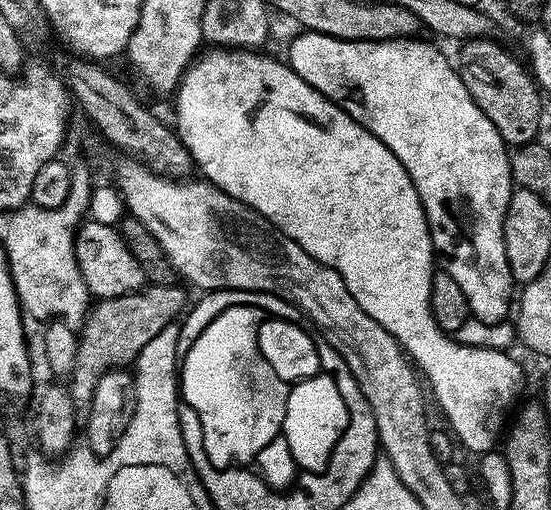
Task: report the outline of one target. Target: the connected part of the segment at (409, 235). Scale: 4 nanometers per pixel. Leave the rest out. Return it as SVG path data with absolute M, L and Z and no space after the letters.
M214 47L206 50L203 50L195 58L193 64L187 67L186 72L182 75L181 83L178 84L177 92L173 96L175 99L172 123L178 132L180 141L194 159L195 168L201 172L206 182L216 184L222 192L228 193L236 201L248 205L253 211L263 215L277 231L292 237L292 241L296 241L296 245L300 245L300 249L304 249L316 261L331 267L344 281L346 291L352 293L356 305L360 305L360 309L364 309L364 313L368 313L368 317L372 317L372 321L384 325L386 332L397 343L402 344L403 352L409 356L413 366L421 372L424 379L424 374L426 374L426 379L430 382L431 389L434 390L434 399L438 402L439 409L446 414L446 419L450 422L448 424L449 430L455 440L461 446L463 443L470 451L478 451L477 453L495 450L500 443L498 426L502 422L504 422L503 424L507 422L506 410L510 406L513 408L519 402L518 394L522 391L522 367L510 356L512 354L505 350L469 347L467 344L459 343L457 339L440 329L434 316L434 310L430 307L430 290L434 280L436 260L434 246L430 240L430 226L426 220L426 210L422 208L422 202L416 193L416 185L412 181L412 177L408 177L408 173L402 162L396 157L396 153L392 153L392 149L388 149L388 145L384 145L384 141L380 141L368 129L364 129L364 125L360 125L348 113L344 113L344 109L337 107L331 99L324 97L316 89L312 89L312 85L308 85L308 81L304 81L293 71L289 62L282 60L281 63L280 60L273 59L270 55L261 55L263 52L258 49Z

